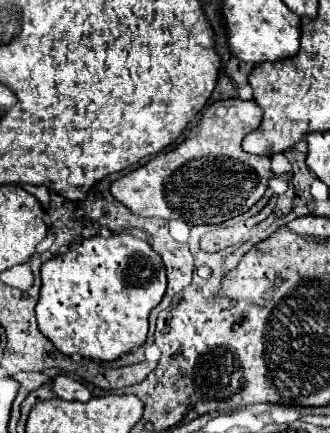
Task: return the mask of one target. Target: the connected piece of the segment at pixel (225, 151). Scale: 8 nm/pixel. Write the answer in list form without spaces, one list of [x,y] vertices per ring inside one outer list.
[[[226,99],[212,103],[198,125],[194,125],[188,137],[170,153],[156,155],[146,165],[130,171],[128,175],[112,181],[110,193],[122,205],[126,205],[132,213],[140,217],[160,217],[160,219],[180,219],[194,225],[218,225],[232,217],[246,213],[266,191],[270,171],[270,159],[260,155],[248,155],[240,149],[242,139],[256,131],[262,123],[262,109],[254,101],[240,101],[240,99]]]

